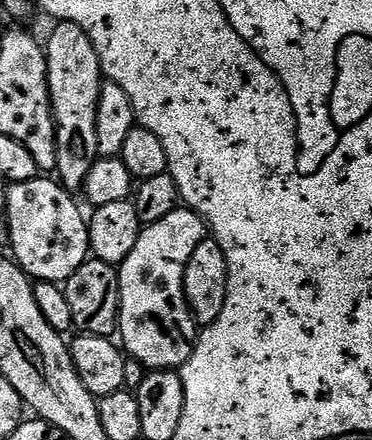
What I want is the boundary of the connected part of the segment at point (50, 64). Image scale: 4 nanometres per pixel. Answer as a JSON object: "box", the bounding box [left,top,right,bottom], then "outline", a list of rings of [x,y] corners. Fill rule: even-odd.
{"box":[45,23,105,193],"outline":[[[76,23],[54,24],[51,36],[45,39],[49,97],[57,129],[58,182],[68,191],[79,193],[89,177],[89,169],[101,158],[97,149],[97,105],[105,82],[103,66],[89,41],[89,33]]]}

